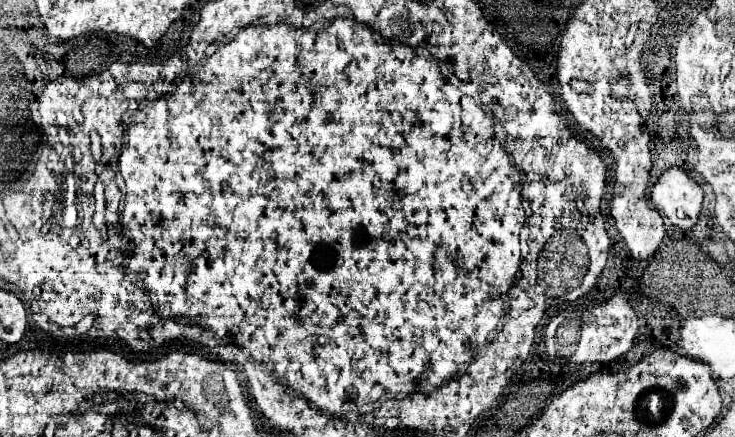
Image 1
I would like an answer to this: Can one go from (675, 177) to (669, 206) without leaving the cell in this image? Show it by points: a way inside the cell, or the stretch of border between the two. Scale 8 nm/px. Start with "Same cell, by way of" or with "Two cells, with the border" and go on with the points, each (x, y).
Same cell, by way of (675, 192)

